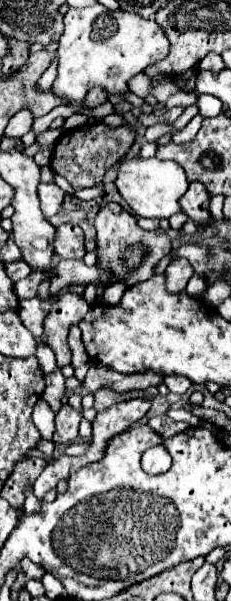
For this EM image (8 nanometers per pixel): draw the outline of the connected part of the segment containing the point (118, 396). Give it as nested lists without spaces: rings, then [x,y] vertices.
[[[100,387],[94,393],[94,409],[96,411],[106,411],[110,405],[120,403],[120,401],[128,401],[128,399],[134,399],[134,397],[144,397],[144,393],[142,391],[118,393],[118,391],[112,391],[112,387]]]

